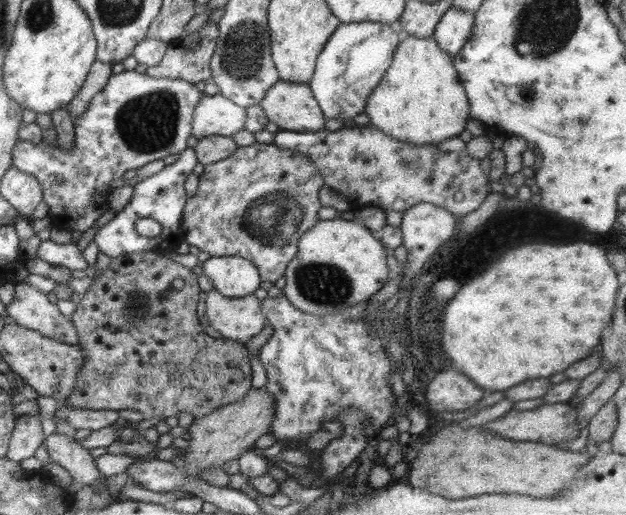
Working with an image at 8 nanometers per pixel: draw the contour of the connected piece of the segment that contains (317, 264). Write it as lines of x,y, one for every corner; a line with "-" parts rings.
337,216
333,220
322,220
298,239
296,256
287,264
284,276
286,286
282,289
283,295
294,308
314,316
340,313
366,302
384,287
389,279
385,246
378,235
372,233
357,219
343,220

